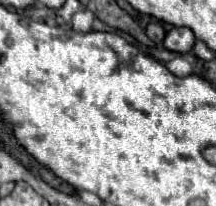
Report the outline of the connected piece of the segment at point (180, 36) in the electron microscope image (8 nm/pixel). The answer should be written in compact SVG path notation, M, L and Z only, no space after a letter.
M173 27L173 29L165 35L163 45L165 45L165 49L169 49L169 51L175 51L175 53L185 55L185 53L189 53L189 51L193 49L193 45L195 45L195 35L193 35L193 31L191 31L189 27Z

